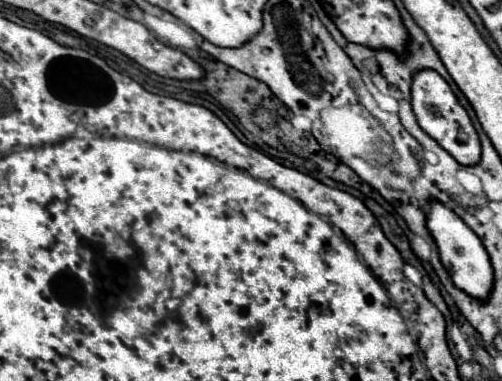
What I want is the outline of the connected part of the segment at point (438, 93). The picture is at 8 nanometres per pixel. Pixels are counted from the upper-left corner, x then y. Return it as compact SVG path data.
M420 71L414 75L412 83L412 109L418 119L418 125L422 131L450 131L450 155L464 167L476 165L480 161L480 139L478 133L464 111L464 107L458 103L456 95L452 93L450 85L434 71Z

